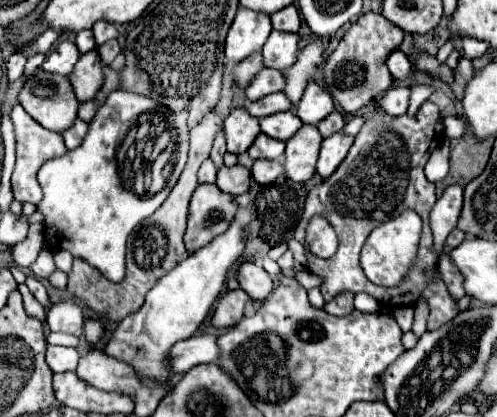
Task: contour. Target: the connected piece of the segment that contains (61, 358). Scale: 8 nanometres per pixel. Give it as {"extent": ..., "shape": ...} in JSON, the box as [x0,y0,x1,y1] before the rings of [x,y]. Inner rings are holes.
{"extent":[46,346,80,372],"shape":[[[48,346],[46,352],[46,362],[52,368],[52,372],[68,372],[76,370],[80,360],[80,354],[76,348],[66,348],[66,346]]]}

